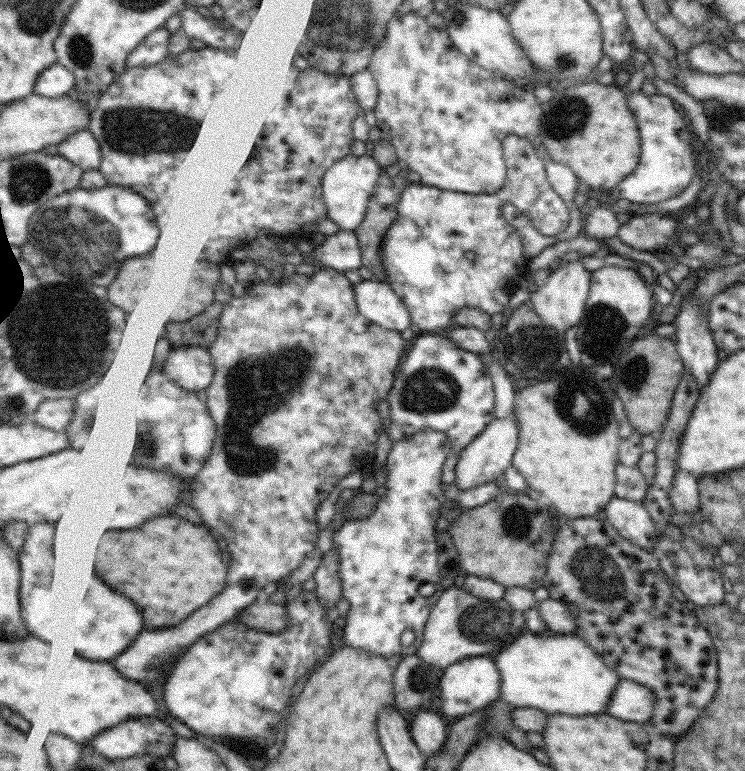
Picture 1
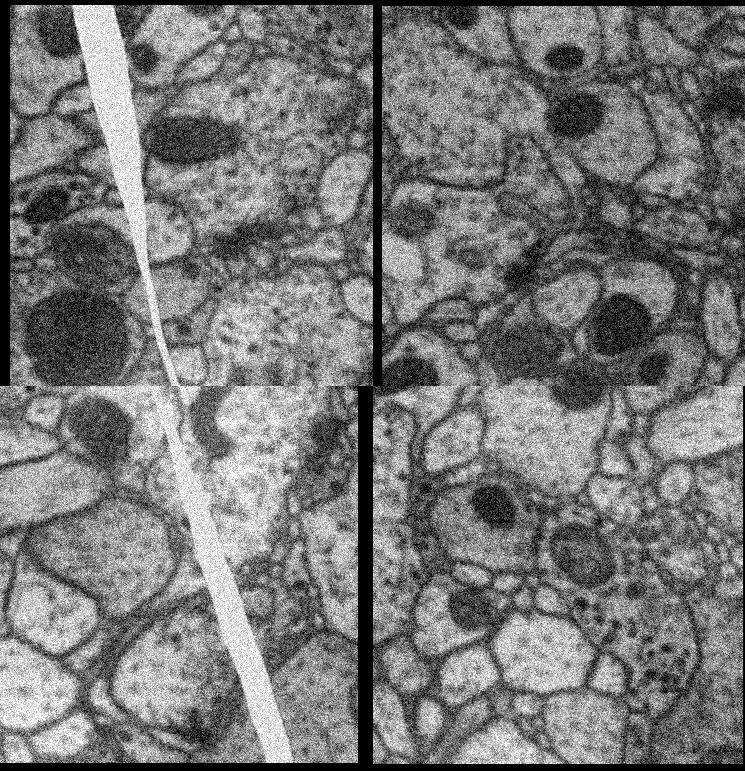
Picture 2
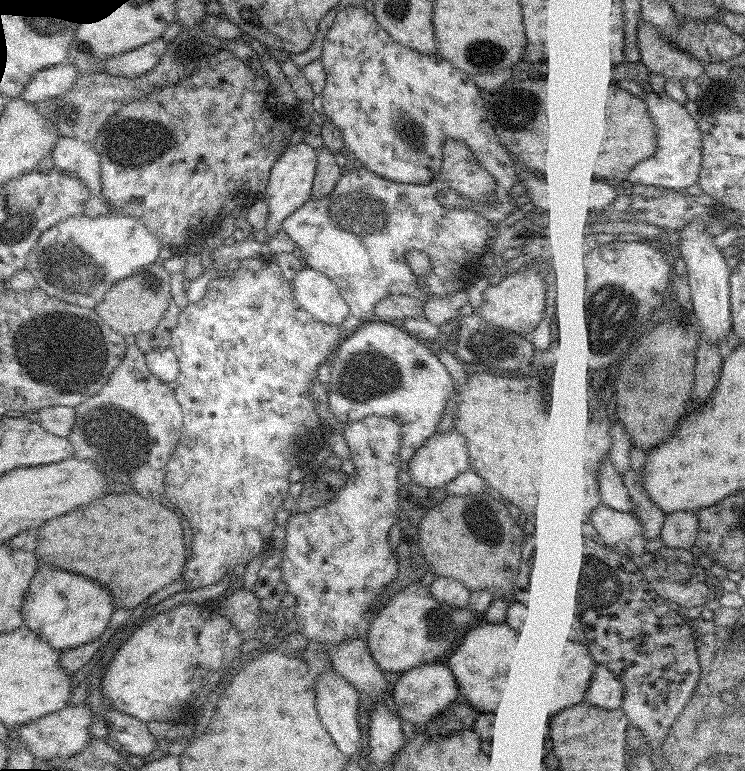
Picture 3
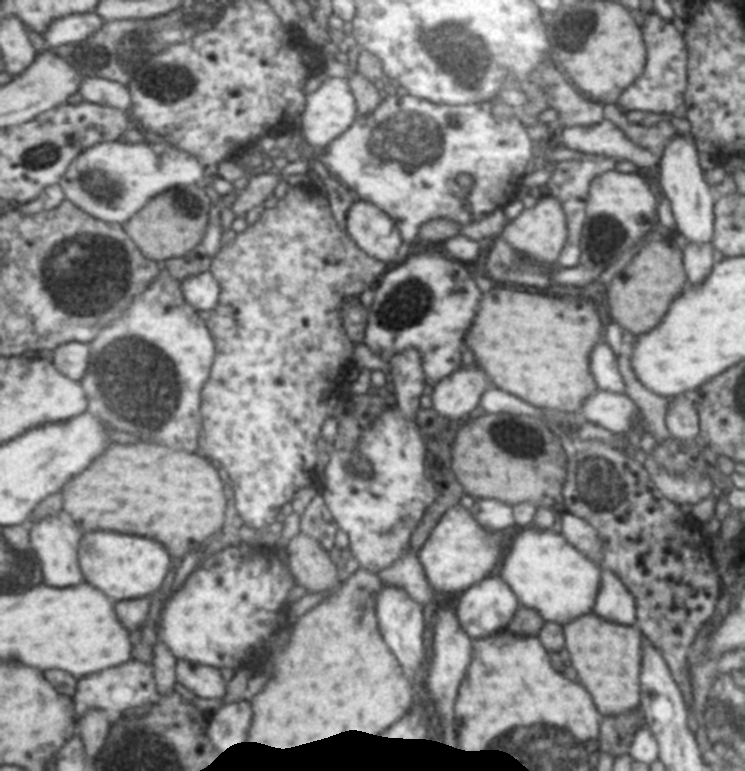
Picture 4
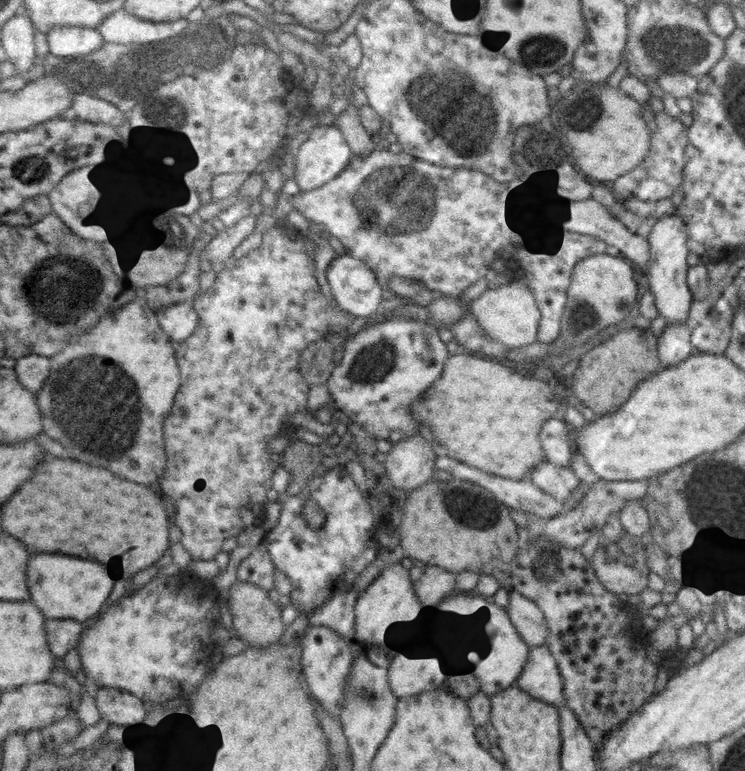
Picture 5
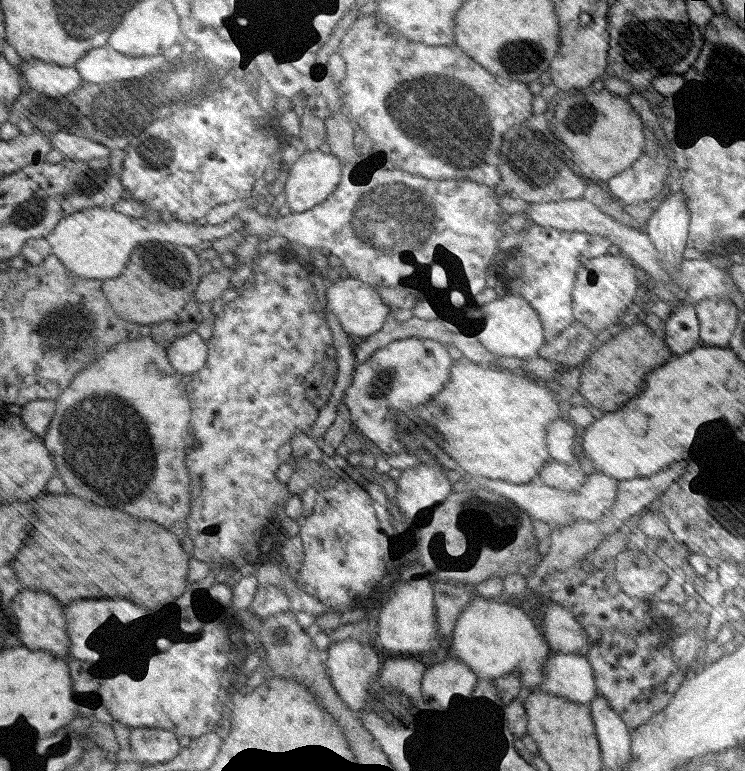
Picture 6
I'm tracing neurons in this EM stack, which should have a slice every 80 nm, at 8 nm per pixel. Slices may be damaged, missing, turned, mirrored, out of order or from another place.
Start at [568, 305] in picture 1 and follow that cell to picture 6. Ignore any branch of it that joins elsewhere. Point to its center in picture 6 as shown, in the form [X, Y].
[508, 327]

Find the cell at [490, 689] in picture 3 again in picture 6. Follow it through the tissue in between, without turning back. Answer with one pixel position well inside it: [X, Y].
[494, 639]

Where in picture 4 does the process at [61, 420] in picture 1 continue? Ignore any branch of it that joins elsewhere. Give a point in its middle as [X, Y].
[72, 360]

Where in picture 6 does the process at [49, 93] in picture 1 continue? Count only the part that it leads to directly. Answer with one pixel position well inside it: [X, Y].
[48, 79]

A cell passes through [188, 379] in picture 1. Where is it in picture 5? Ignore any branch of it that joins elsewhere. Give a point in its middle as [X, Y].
[179, 322]

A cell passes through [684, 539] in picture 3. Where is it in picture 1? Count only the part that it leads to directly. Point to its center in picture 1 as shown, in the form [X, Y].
[683, 496]

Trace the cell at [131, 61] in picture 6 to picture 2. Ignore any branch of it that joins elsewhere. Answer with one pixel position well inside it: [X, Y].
[203, 67]

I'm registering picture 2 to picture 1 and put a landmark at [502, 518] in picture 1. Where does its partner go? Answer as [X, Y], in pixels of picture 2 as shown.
[479, 500]

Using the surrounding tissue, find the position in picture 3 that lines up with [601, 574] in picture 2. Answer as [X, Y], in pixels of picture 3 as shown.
[609, 600]

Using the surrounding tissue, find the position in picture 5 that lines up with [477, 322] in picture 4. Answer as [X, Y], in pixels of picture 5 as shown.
[444, 387]

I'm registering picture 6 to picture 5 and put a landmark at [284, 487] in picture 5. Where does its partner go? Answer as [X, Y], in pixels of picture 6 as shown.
[304, 512]

